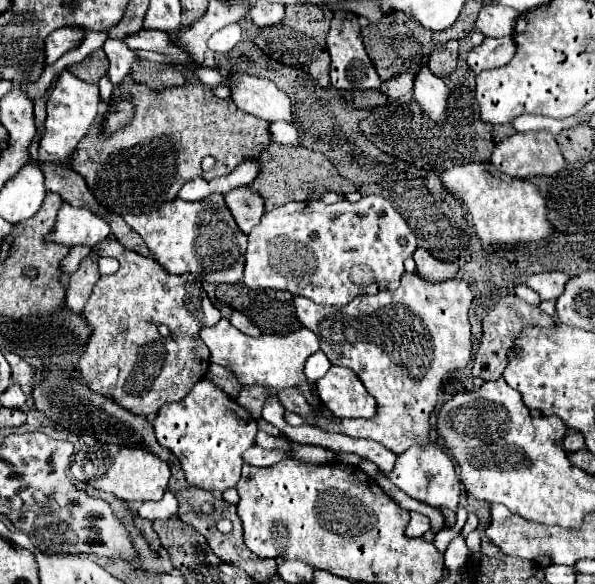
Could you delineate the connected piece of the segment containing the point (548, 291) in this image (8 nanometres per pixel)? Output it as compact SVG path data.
M561 271L537 273L527 279L527 285L541 297L541 301L547 301L547 299L557 299L563 293L567 279L569 279L569 275L565 275Z

